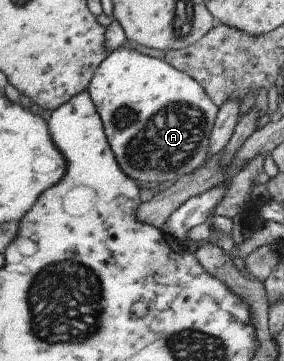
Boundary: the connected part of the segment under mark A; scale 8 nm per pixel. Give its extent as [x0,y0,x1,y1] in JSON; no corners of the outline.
[89,49,220,185]

